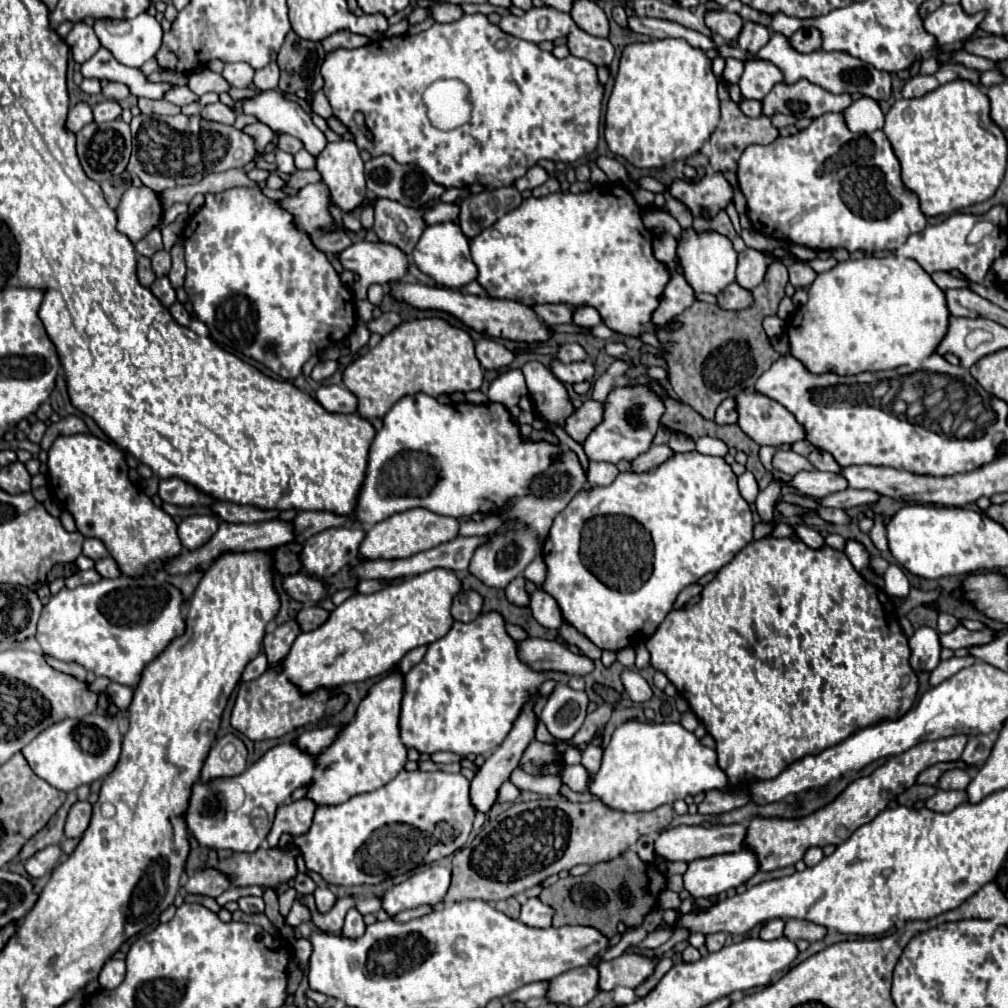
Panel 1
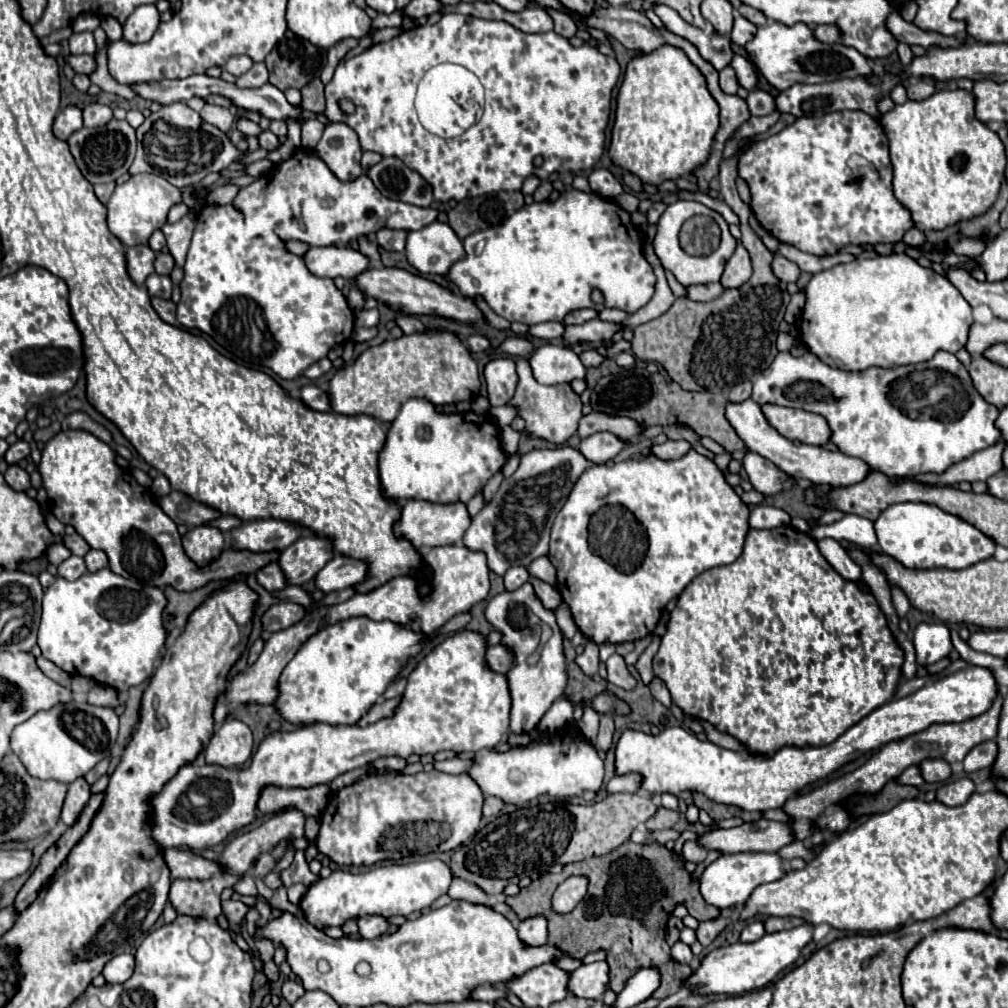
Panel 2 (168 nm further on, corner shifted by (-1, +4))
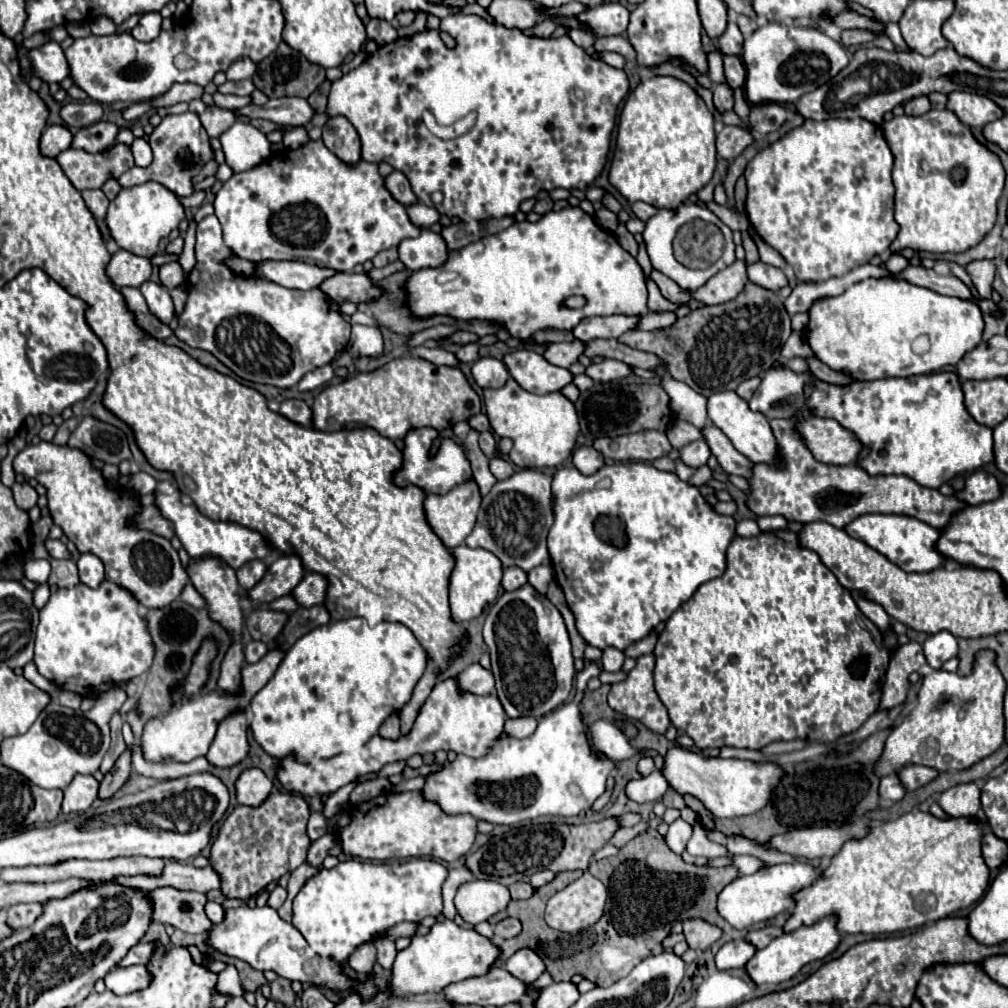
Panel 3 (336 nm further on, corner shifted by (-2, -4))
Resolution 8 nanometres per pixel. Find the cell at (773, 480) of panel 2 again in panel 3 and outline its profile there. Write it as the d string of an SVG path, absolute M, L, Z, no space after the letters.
M708 425L708 427L702 429L702 435L704 435L706 443L710 445L712 453L716 455L718 463L722 465L722 469L724 469L726 473L738 475L738 477L744 477L744 479L746 479L746 477L748 477L748 479L752 477L752 467L754 467L754 463L752 463L746 455L742 455L718 427Z

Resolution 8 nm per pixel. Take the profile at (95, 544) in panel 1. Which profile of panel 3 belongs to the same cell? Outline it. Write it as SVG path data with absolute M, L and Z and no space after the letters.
M48 539L48 541L46 541L46 549L48 549L48 553L50 553L54 559L72 559L72 553L68 551L68 547L66 547L62 541L52 541L52 539Z

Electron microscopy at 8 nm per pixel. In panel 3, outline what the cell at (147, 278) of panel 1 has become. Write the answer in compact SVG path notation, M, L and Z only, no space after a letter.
M118 249L106 269L116 287L140 287L152 275L152 263L146 257Z

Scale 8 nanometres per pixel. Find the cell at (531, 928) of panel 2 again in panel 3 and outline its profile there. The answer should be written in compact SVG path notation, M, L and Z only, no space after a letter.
M530 947L518 949L508 961L506 961L506 969L518 977L524 983L534 983L546 969L544 961L538 957L538 953Z

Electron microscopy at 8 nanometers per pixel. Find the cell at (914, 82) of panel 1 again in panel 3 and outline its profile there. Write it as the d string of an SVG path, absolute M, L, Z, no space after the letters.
M922 95L922 97L914 97L914 99L906 101L904 109L906 109L906 115L924 115L932 109L932 105L930 105L930 99Z

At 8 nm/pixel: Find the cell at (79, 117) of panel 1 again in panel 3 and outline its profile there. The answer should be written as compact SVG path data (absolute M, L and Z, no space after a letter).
M50 125L40 137L40 151L46 157L56 157L58 153L72 145L72 139L74 135L66 125Z

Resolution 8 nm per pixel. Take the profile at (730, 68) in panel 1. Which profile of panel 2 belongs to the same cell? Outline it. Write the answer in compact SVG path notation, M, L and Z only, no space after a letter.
M725 67L723 71L719 71L719 87L721 87L723 93L727 93L727 95L735 95L735 93L737 93L739 83L737 83L735 71L733 71L731 67Z

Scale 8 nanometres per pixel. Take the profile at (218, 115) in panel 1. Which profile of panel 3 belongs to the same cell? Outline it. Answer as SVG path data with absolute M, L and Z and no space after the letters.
M206 107L206 111L200 115L200 121L206 129L206 133L214 139L220 137L226 129L232 127L232 123L236 121L234 113L228 109L218 109L218 107Z

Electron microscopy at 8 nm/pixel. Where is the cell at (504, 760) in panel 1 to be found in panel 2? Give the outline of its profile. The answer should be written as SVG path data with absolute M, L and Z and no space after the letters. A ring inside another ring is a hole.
M527 581L515 591L495 595L485 609L485 619L501 633L501 645L513 653L513 667L505 673L511 693L511 731L529 733L567 687L563 635L555 621L555 613L543 607L533 585ZM533 655L537 655L537 659L533 659Z

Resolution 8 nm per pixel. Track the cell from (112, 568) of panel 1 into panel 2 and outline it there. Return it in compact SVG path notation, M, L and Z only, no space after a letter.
M89 549L83 559L85 559L85 565L87 565L87 569L89 569L91 573L95 573L95 571L99 571L99 569L105 569L105 567L109 565L107 555L105 555L103 551L99 551L99 549Z

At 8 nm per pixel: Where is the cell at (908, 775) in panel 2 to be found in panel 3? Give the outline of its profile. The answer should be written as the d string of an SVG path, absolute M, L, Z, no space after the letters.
M896 773L880 779L880 797L884 801L896 803L896 801L904 799L904 795L906 795L906 787L902 785L902 781L900 781L900 777Z

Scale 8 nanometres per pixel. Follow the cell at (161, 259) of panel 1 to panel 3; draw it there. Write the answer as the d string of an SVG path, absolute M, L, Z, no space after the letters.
M166 263L160 267L160 281L166 289L174 289L180 287L184 283L184 275L178 263Z

